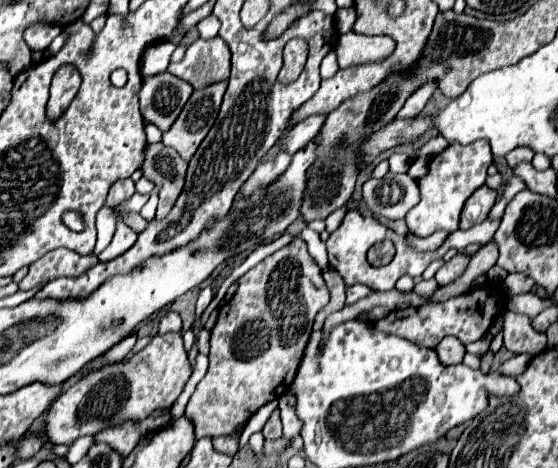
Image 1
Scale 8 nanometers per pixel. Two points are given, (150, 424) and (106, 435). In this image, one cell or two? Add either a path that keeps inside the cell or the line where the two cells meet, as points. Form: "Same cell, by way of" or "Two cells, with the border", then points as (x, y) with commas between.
Same cell, by way of (128, 429)

